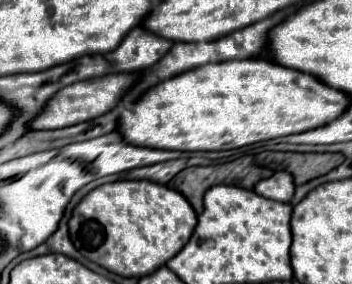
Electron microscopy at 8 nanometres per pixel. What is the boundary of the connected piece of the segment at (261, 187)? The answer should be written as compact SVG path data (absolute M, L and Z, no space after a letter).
M278 171L274 173L272 177L260 181L256 185L256 193L266 197L266 199L274 199L274 201L282 201L282 203L290 203L290 199L294 197L294 181L292 181L292 175L286 173L286 171Z

